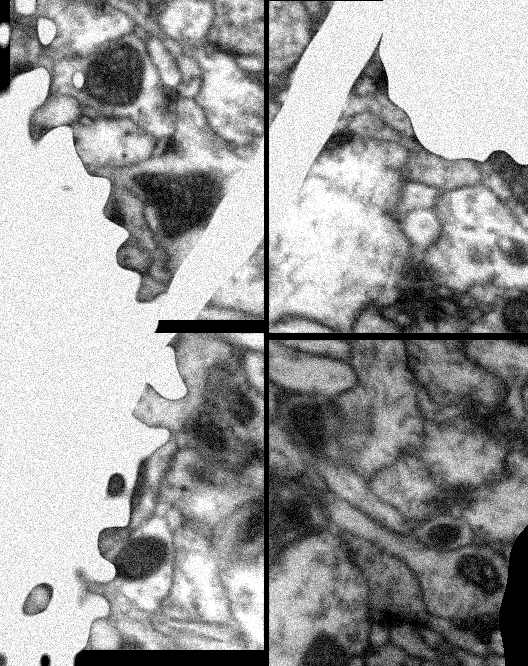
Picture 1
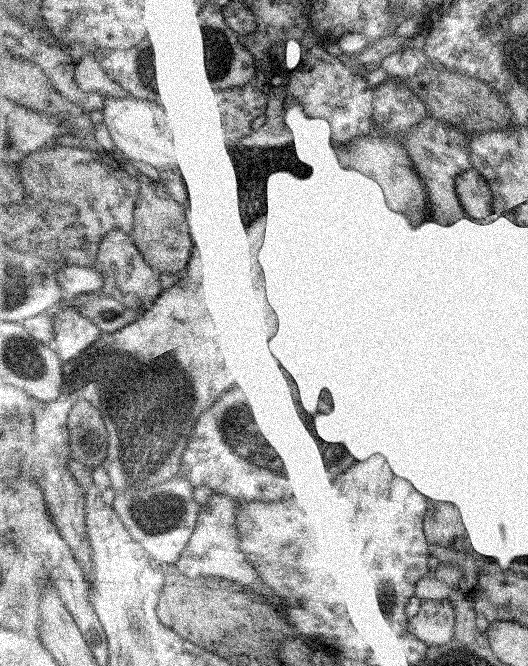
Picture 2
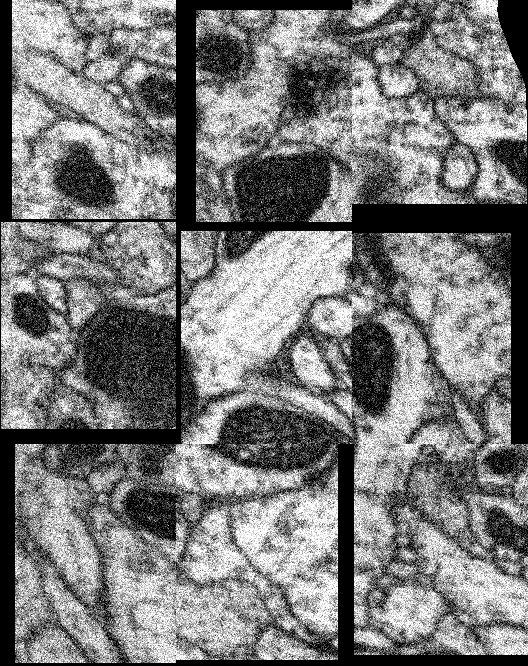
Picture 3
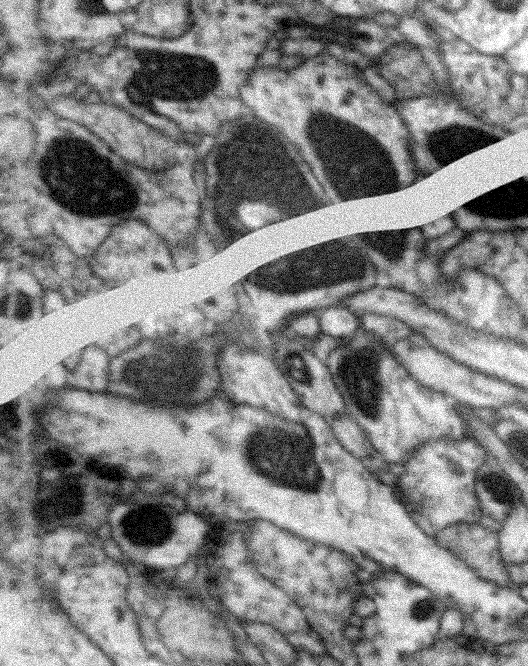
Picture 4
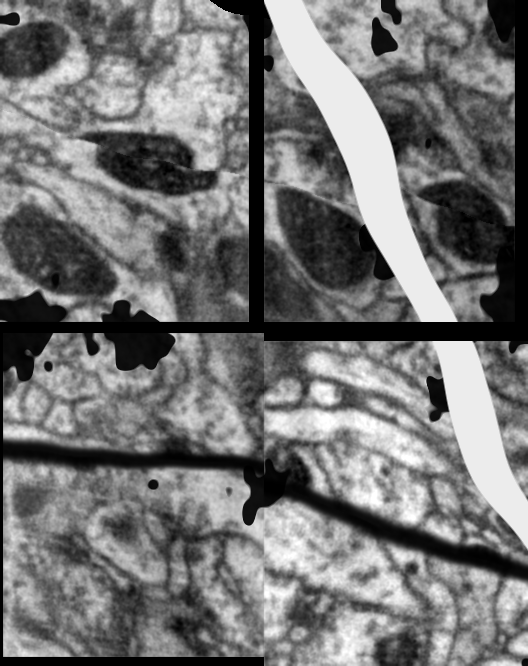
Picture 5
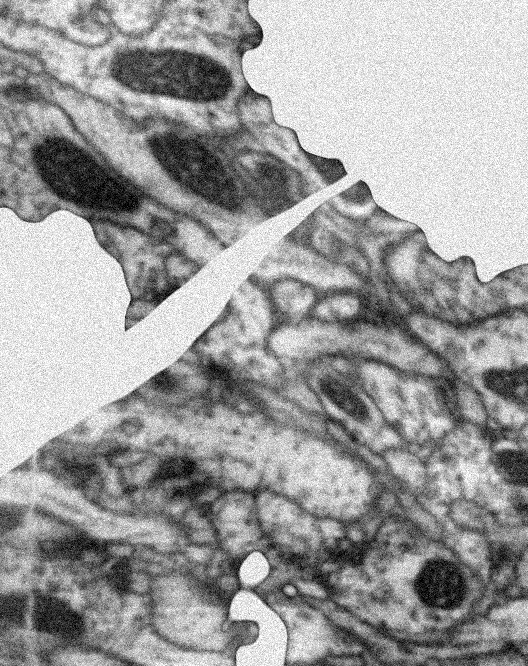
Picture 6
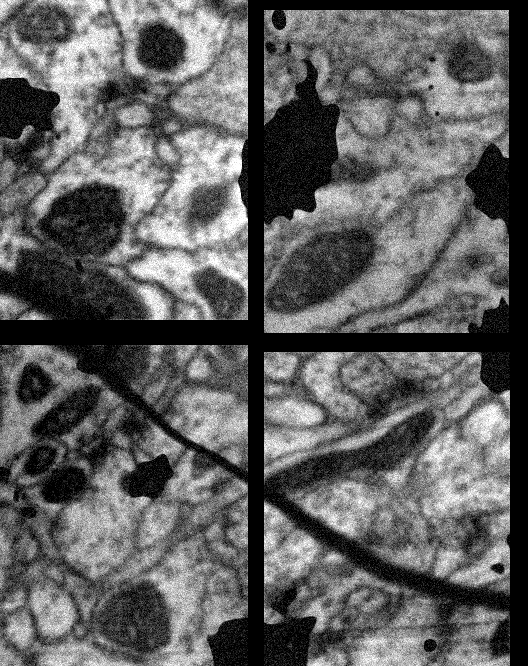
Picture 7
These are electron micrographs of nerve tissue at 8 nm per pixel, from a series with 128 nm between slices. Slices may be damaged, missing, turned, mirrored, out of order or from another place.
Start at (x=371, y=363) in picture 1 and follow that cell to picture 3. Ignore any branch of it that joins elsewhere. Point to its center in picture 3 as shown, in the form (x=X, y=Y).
(x=321, y=540)

